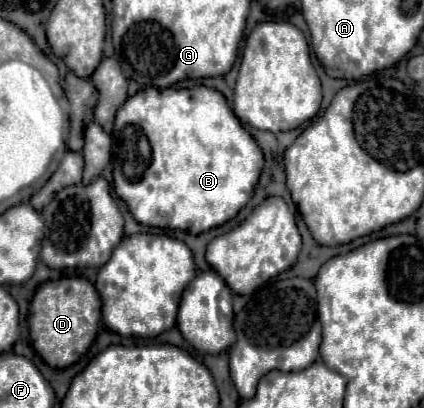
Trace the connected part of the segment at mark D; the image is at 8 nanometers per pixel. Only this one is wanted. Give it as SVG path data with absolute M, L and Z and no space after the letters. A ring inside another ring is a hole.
M64 277L58 281L46 281L38 287L30 303L30 339L34 351L56 369L74 365L92 345L100 323L102 299L94 285L84 277Z

